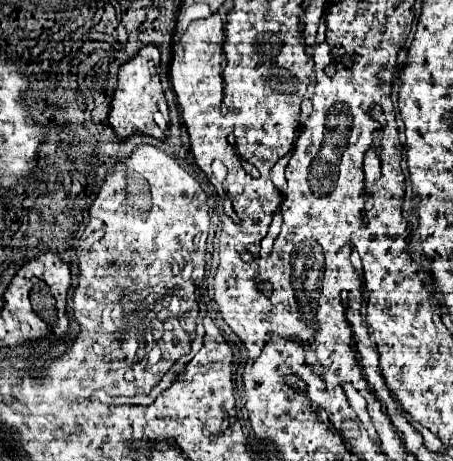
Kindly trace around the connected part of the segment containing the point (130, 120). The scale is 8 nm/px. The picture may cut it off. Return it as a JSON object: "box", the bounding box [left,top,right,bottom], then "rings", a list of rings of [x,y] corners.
{"box":[109,45,169,139],"rings":[[[145,45],[133,59],[123,63],[117,73],[117,87],[113,91],[113,101],[109,109],[109,125],[115,129],[119,137],[129,137],[133,133],[153,135],[157,139],[165,139],[169,135],[167,127],[159,127],[153,121],[153,113],[161,111],[167,121],[167,103],[159,83],[159,49],[155,45]]]}

